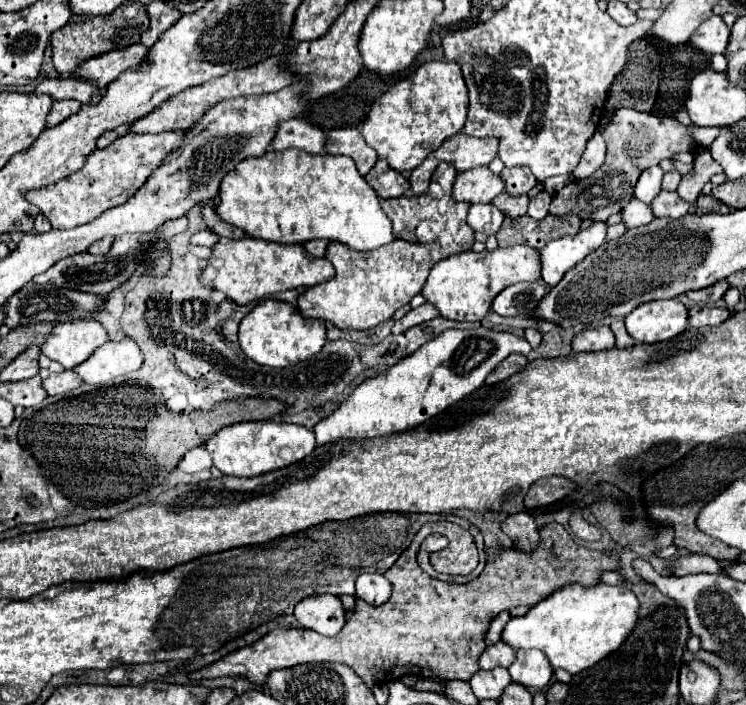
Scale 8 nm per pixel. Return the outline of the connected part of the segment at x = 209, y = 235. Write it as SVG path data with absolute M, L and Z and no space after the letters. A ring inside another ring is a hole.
M204 230L204 232L198 232L198 234L194 234L192 238L190 238L190 242L192 244L202 244L202 246L214 246L214 244L218 244L218 234L214 234L214 232L210 232L210 230Z

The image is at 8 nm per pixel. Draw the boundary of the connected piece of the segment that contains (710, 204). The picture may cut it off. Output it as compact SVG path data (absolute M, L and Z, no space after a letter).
M700 194L700 196L698 196L696 206L698 206L698 210L696 210L698 214L708 214L708 212L726 214L726 212L730 212L730 208L728 208L726 204L722 204L720 200L716 200L714 196L704 196L704 194Z

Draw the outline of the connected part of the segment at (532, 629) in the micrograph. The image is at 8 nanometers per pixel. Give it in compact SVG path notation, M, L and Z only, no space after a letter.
M570 584L570 588L560 588L554 596L532 606L526 616L512 618L502 632L502 642L516 650L542 650L552 668L578 674L622 646L622 640L626 640L634 624L638 624L638 610L640 602L626 586L596 584L584 588L580 584Z

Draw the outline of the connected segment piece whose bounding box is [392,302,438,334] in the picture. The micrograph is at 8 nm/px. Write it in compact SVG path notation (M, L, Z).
M426 302L426 304L418 306L418 308L412 308L402 320L396 320L396 324L392 328L392 334L400 334L400 332L404 332L404 330L408 330L412 326L418 326L422 322L428 322L432 318L438 318L438 310L430 302Z

